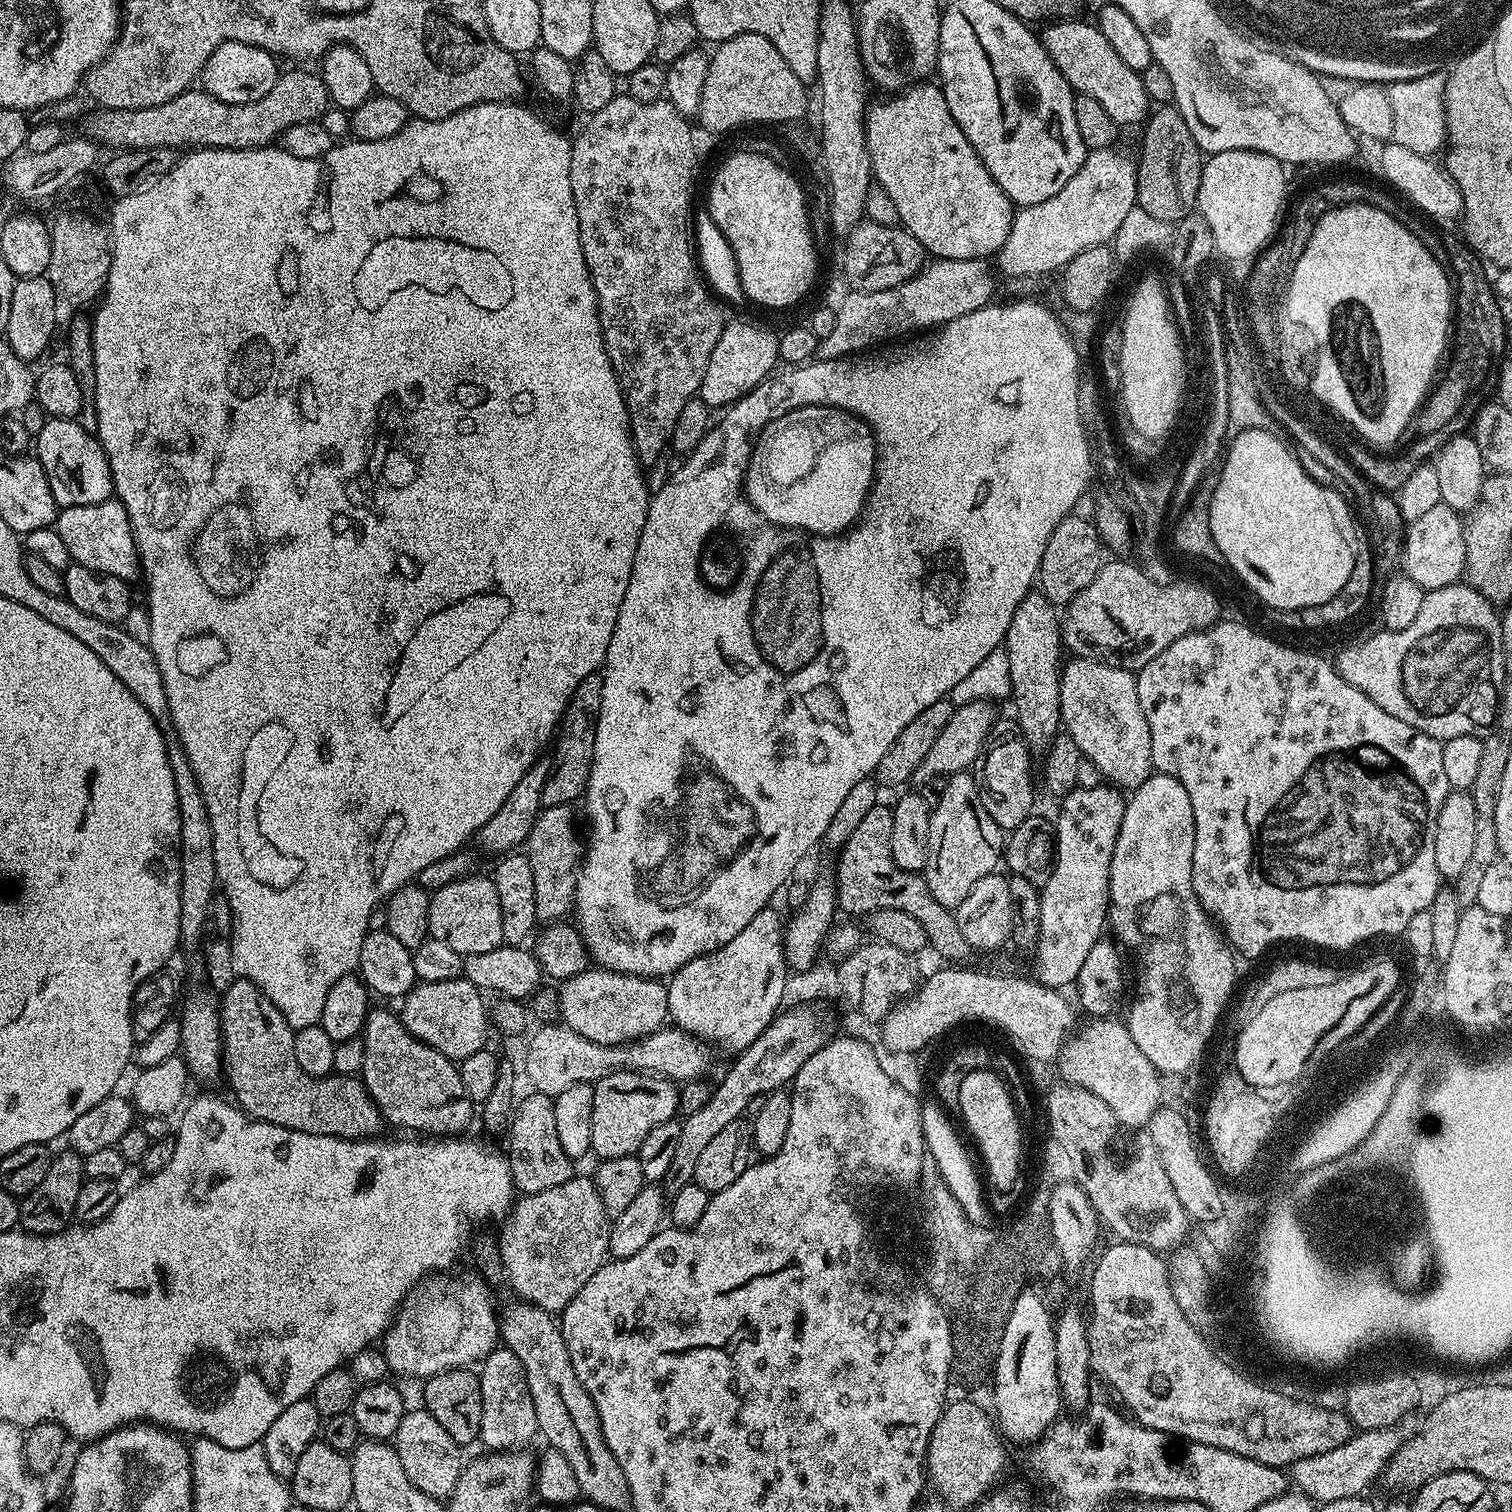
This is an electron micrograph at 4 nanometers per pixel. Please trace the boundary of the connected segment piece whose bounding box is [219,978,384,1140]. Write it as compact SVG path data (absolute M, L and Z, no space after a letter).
M236 978L223 992L219 997L222 1072L226 1080L228 1076L235 1101L243 1111L255 1120L299 1133L347 1140L374 1138L381 1133L383 1116L361 1079L339 1074L311 1076L298 1066L294 1054L296 1033L286 1022L282 1010L266 998L257 984Z

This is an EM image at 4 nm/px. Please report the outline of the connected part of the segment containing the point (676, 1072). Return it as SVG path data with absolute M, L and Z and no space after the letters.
M548 1022L533 1034L528 1040L528 1049L524 1052L524 1072L528 1075L531 1087L537 1092L555 1098L566 1090L566 1086L575 1084L592 1084L604 1076L609 1076L611 1072L627 1070L630 1072L651 1072L658 1076L667 1076L673 1082L683 1082L694 1080L705 1075L708 1068L709 1045L699 1040L697 1036L691 1036L688 1032L682 1032L675 1026L665 1026L658 1031L643 1036L639 1042L631 1044L615 1044L614 1046L601 1046L574 1034L567 1024L563 1022Z

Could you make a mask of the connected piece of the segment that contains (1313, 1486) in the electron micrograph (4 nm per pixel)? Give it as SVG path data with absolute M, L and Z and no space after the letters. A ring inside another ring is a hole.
M1400 1426L1370 1428L1357 1431L1342 1446L1326 1450L1322 1454L1307 1456L1290 1465L1290 1480L1299 1491L1313 1502L1334 1498L1363 1497L1375 1480L1379 1481L1390 1458L1404 1444L1406 1433ZM1292 1472L1292 1476L1291 1476Z

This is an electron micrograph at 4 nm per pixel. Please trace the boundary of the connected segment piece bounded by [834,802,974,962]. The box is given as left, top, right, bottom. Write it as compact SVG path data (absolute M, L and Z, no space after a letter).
M878 802L862 818L862 823L855 828L854 834L844 843L843 848L839 849L836 860L836 872L834 879L836 882L836 902L841 913L849 912L852 916L867 917L868 913L874 910L902 910L910 914L910 918L918 918L928 935L928 942L931 951L936 951L944 959L944 962L964 962L968 955L973 955L973 948L962 938L962 930L958 930L955 911L946 909L934 894L930 894L930 886L924 881L923 875L915 872L902 870L894 862L894 854L890 854L890 833L894 827L892 809L884 802Z

